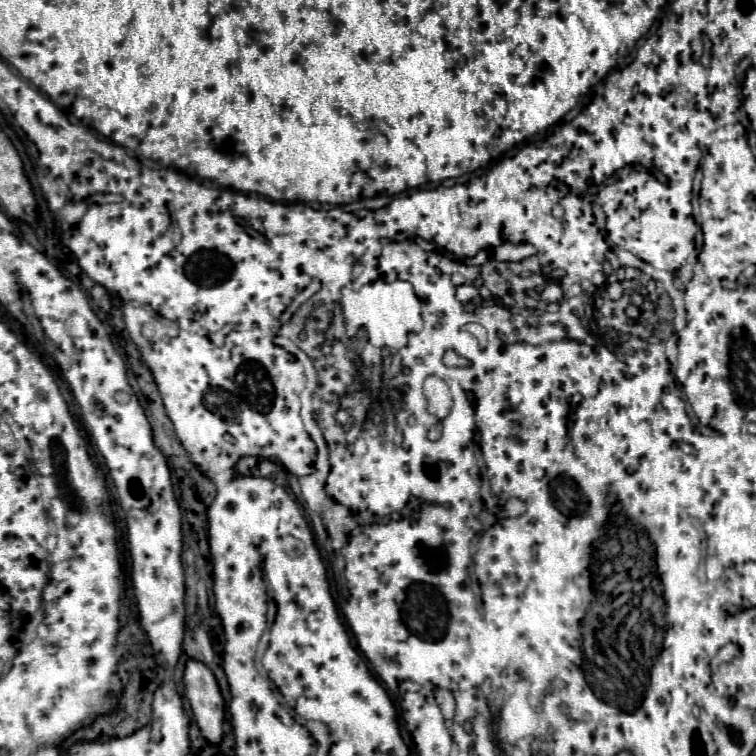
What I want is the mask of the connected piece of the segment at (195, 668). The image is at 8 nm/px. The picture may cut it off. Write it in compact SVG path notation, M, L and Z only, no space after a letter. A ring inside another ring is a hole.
M188 660L184 672L184 686L186 686L186 698L190 700L202 736L212 746L218 746L224 738L226 708L214 674L206 664Z

